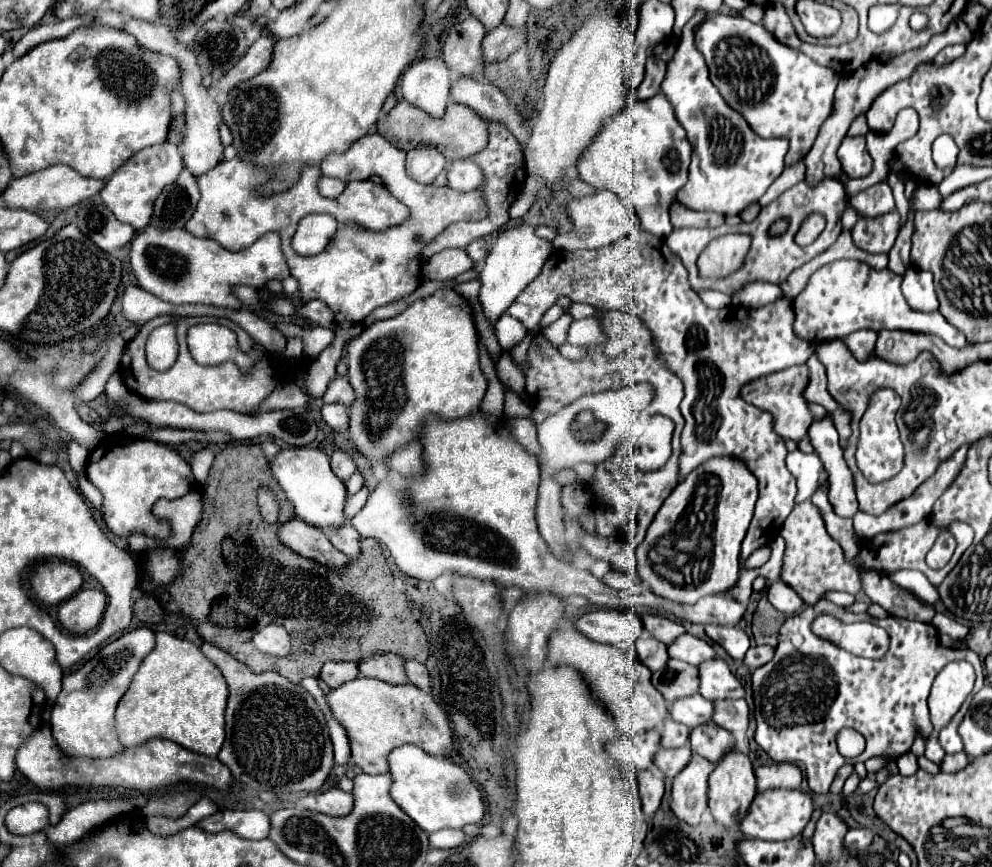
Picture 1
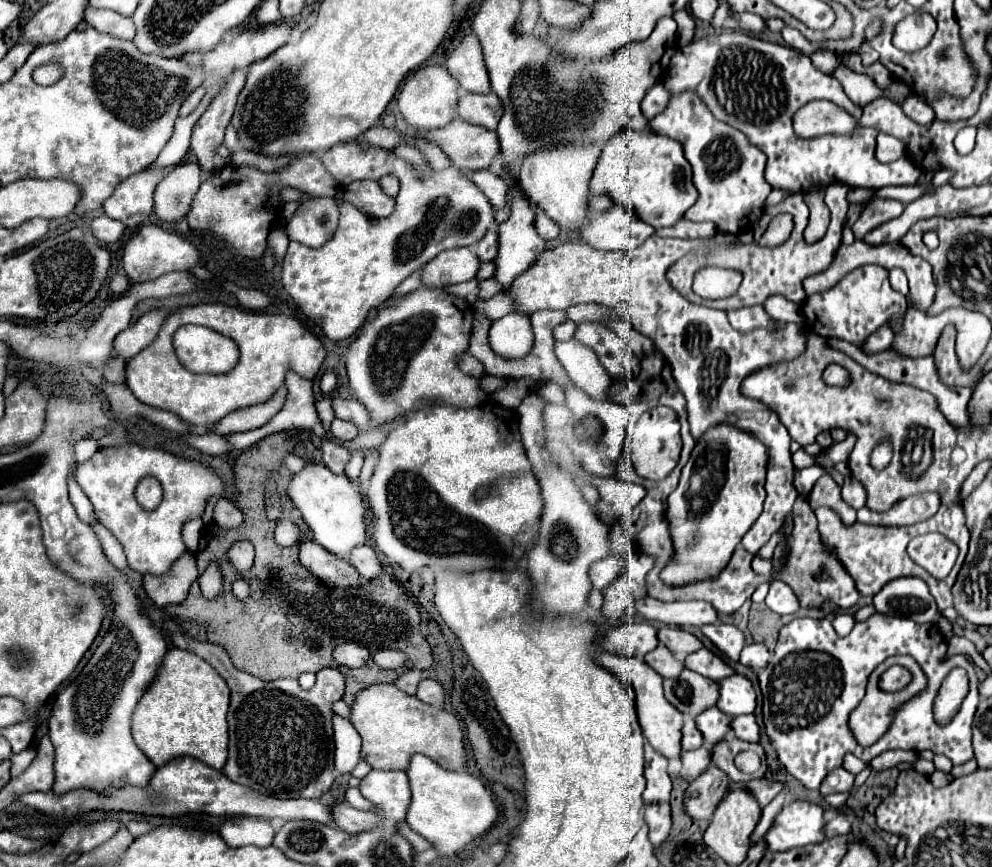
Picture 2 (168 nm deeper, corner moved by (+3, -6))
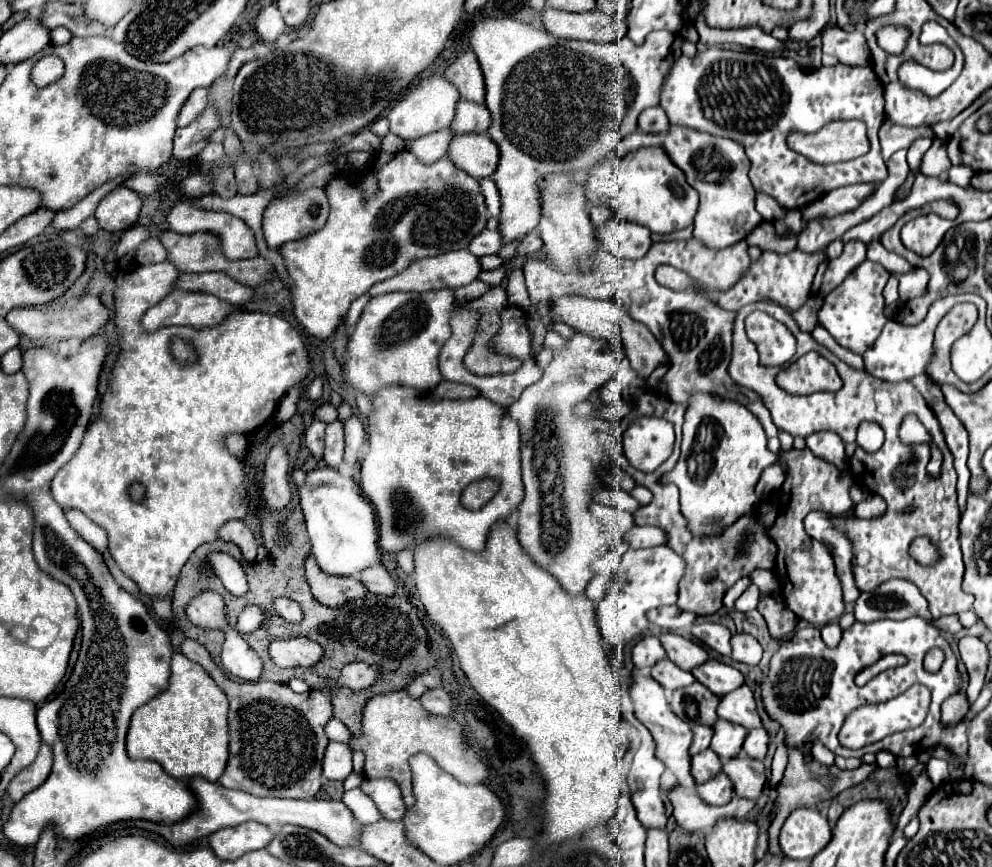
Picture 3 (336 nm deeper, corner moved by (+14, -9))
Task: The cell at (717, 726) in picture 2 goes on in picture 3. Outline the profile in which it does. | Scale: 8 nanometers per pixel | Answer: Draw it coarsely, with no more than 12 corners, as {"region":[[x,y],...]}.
{"region":[[716,720],[710,750],[728,760],[742,752],[746,728]]}

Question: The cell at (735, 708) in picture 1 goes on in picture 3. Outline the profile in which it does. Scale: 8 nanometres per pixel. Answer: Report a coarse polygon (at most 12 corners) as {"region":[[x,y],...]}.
{"region":[[764,728],[748,732],[742,748],[748,756],[762,760],[768,750]]}

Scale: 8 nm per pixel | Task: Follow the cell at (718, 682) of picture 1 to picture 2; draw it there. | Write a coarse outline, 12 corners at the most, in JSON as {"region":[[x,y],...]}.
{"region":[[745,675],[721,683],[717,707],[731,715],[753,713],[757,693]]}

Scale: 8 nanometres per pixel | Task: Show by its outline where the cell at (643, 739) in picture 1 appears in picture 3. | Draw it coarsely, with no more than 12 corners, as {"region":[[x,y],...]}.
{"region":[[646,742],[626,776],[644,828],[666,828],[664,764]]}

